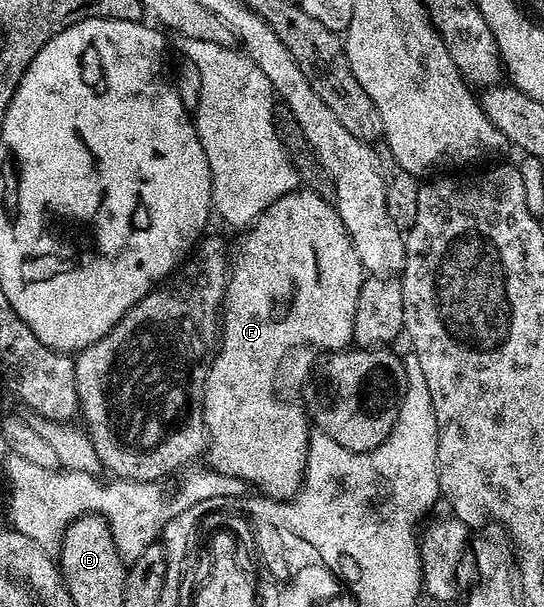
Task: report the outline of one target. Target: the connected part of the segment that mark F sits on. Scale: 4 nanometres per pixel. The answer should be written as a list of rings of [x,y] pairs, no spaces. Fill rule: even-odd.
[[[309,189],[290,191],[280,197],[264,213],[258,216],[249,227],[241,232],[242,240],[238,243],[238,256],[233,256],[232,266],[228,271],[226,293],[220,300],[220,336],[222,340],[216,343],[216,350],[208,363],[206,380],[202,386],[202,420],[206,426],[208,446],[205,448],[206,459],[213,470],[228,473],[232,477],[240,477],[251,488],[259,487],[263,496],[274,501],[289,501],[298,494],[299,485],[306,469],[306,448],[308,446],[308,430],[306,431],[306,415],[302,412],[302,403],[298,400],[298,390],[310,371],[310,366],[318,359],[322,350],[326,353],[345,351],[354,343],[354,322],[356,321],[356,301],[360,301],[360,289],[364,278],[364,268],[356,249],[344,225],[338,216],[338,208],[329,199],[322,199]],[[290,435],[294,441],[294,451],[286,451],[286,455],[278,455],[278,451],[270,451],[270,439],[266,437]]]

